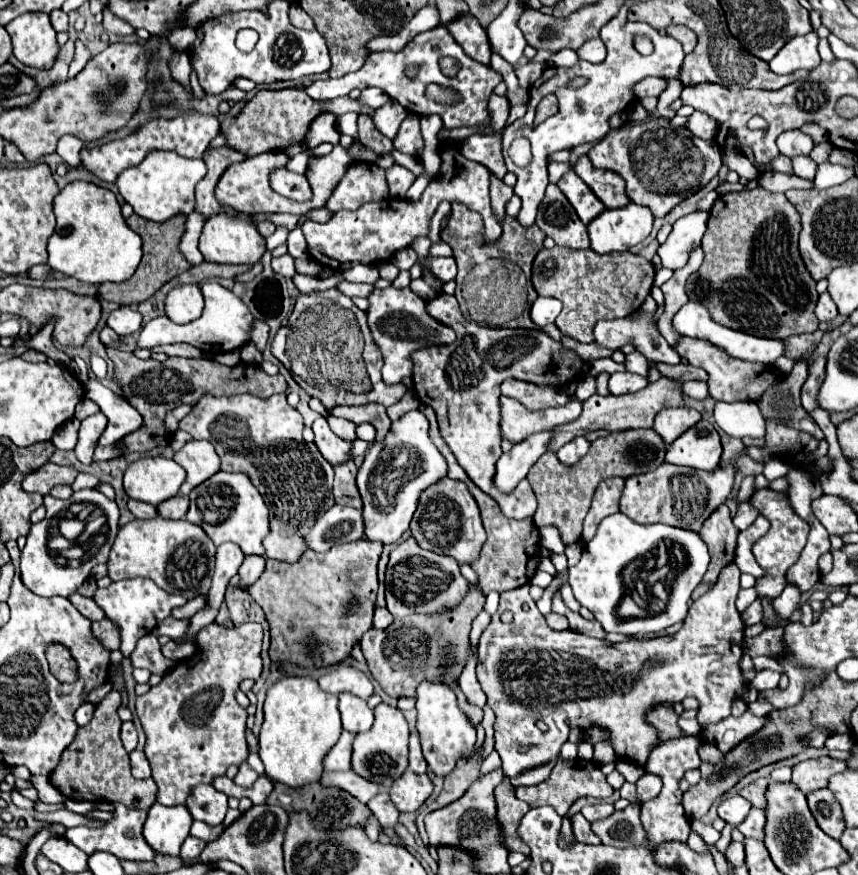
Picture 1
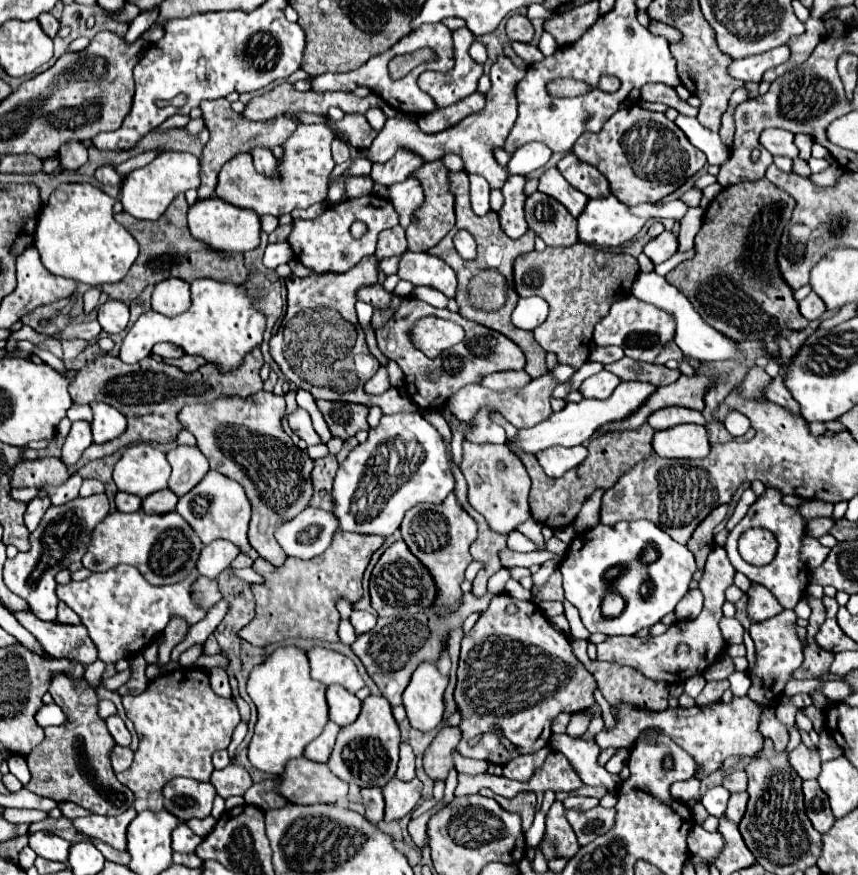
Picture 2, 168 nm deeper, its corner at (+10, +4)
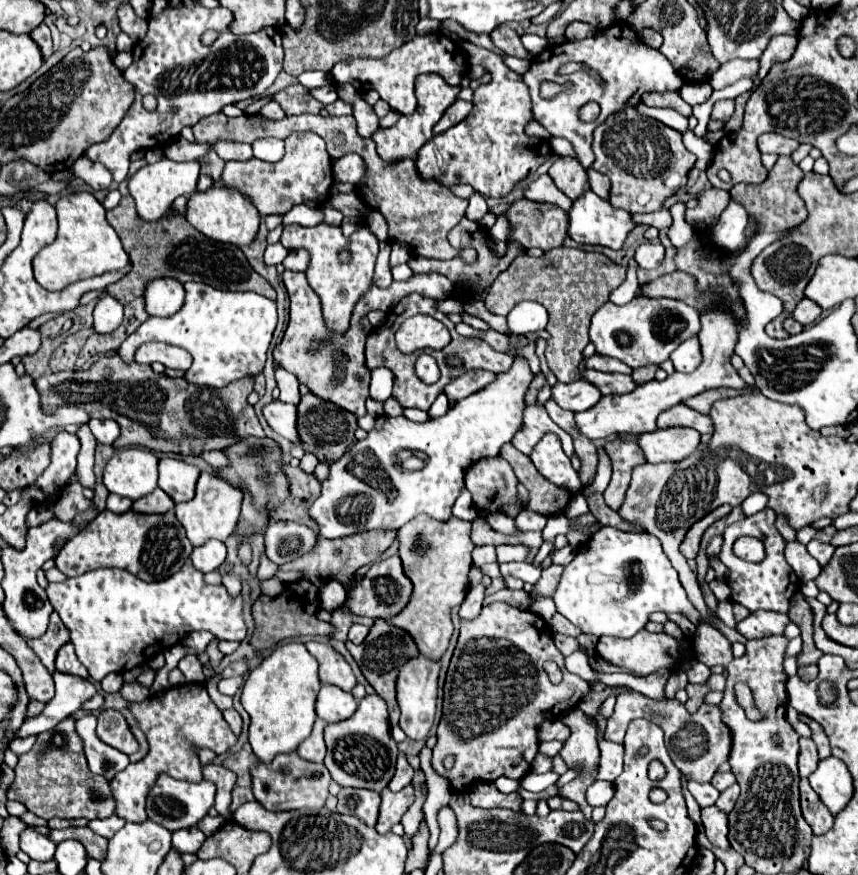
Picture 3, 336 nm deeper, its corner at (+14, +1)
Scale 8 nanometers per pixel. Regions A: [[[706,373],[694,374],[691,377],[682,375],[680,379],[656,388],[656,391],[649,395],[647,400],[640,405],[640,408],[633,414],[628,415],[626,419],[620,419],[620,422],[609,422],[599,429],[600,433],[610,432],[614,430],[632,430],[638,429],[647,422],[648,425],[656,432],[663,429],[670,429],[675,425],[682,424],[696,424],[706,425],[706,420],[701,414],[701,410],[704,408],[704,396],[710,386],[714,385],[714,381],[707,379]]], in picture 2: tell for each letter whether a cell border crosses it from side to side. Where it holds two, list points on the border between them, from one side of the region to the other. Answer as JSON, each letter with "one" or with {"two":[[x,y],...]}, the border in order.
{"A":{"two":[[700,411],[686,406],[665,406],[655,410],[646,419],[647,421]]}}

